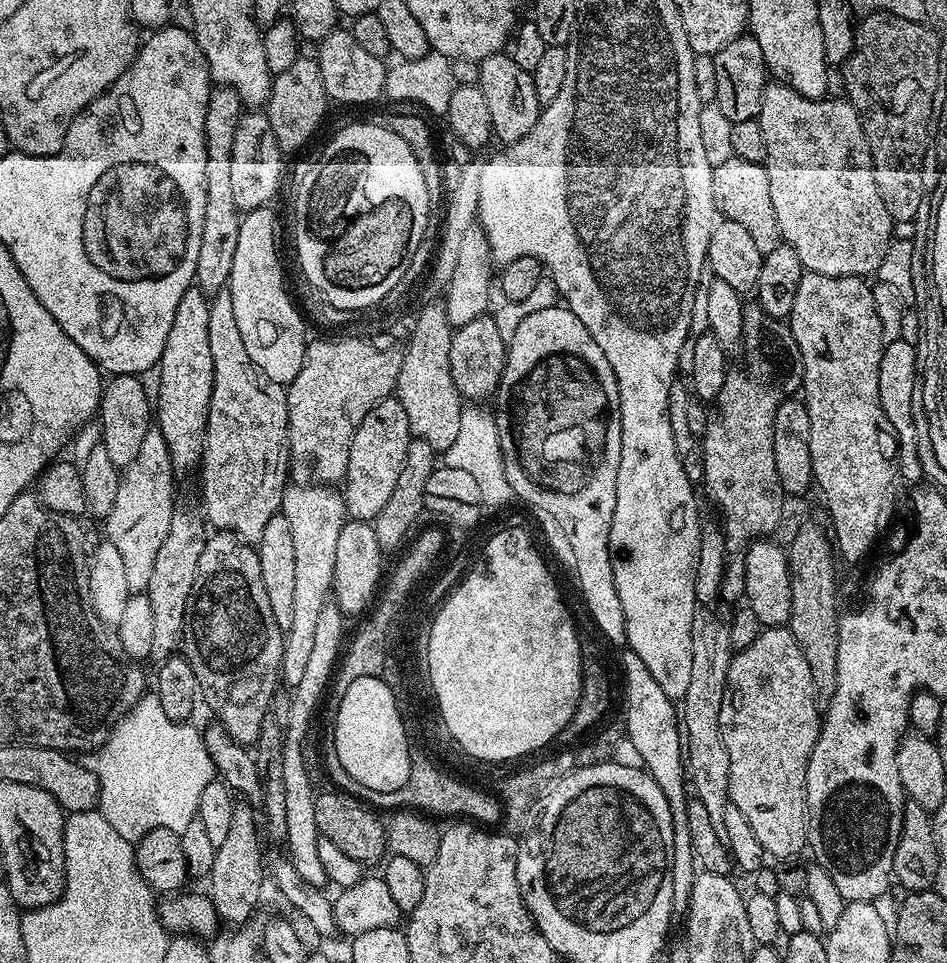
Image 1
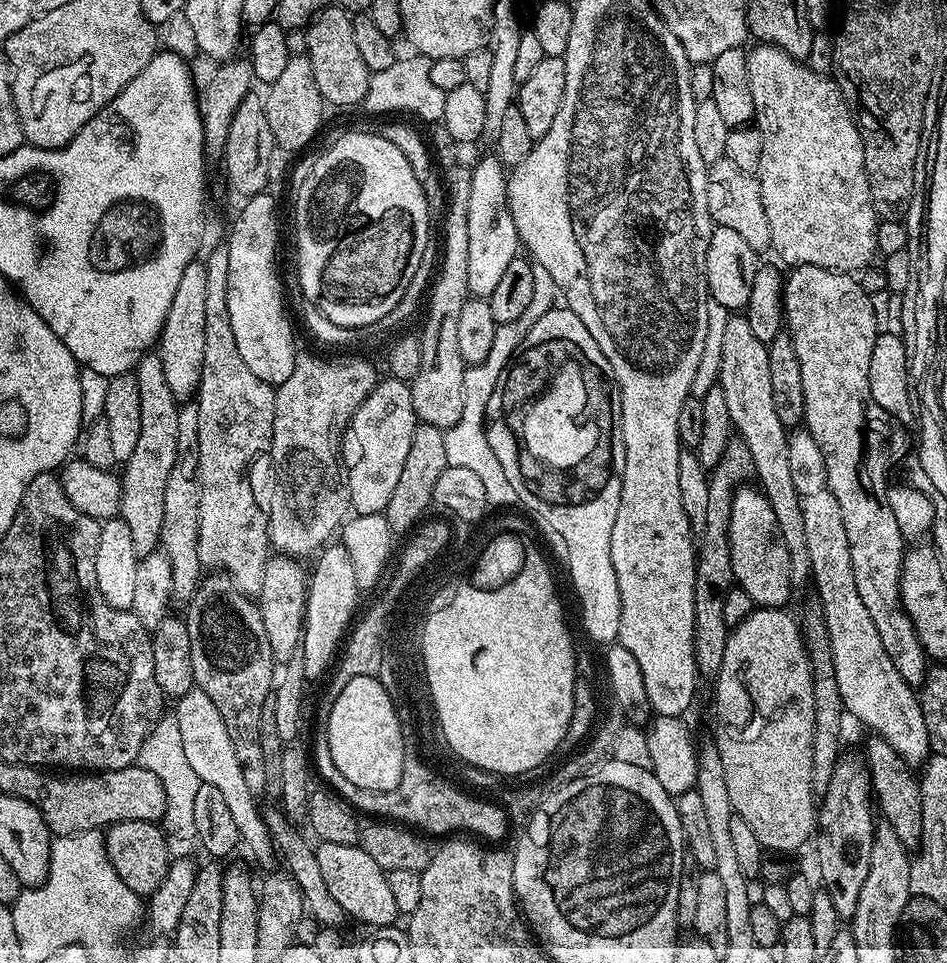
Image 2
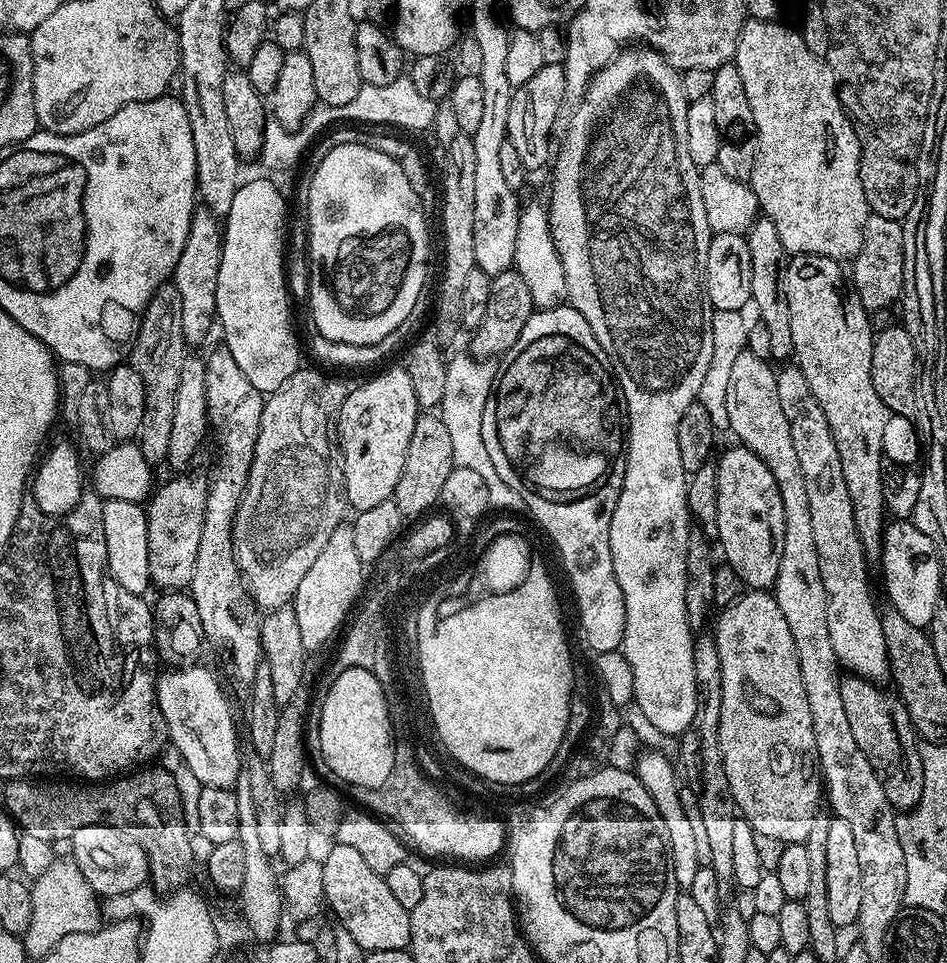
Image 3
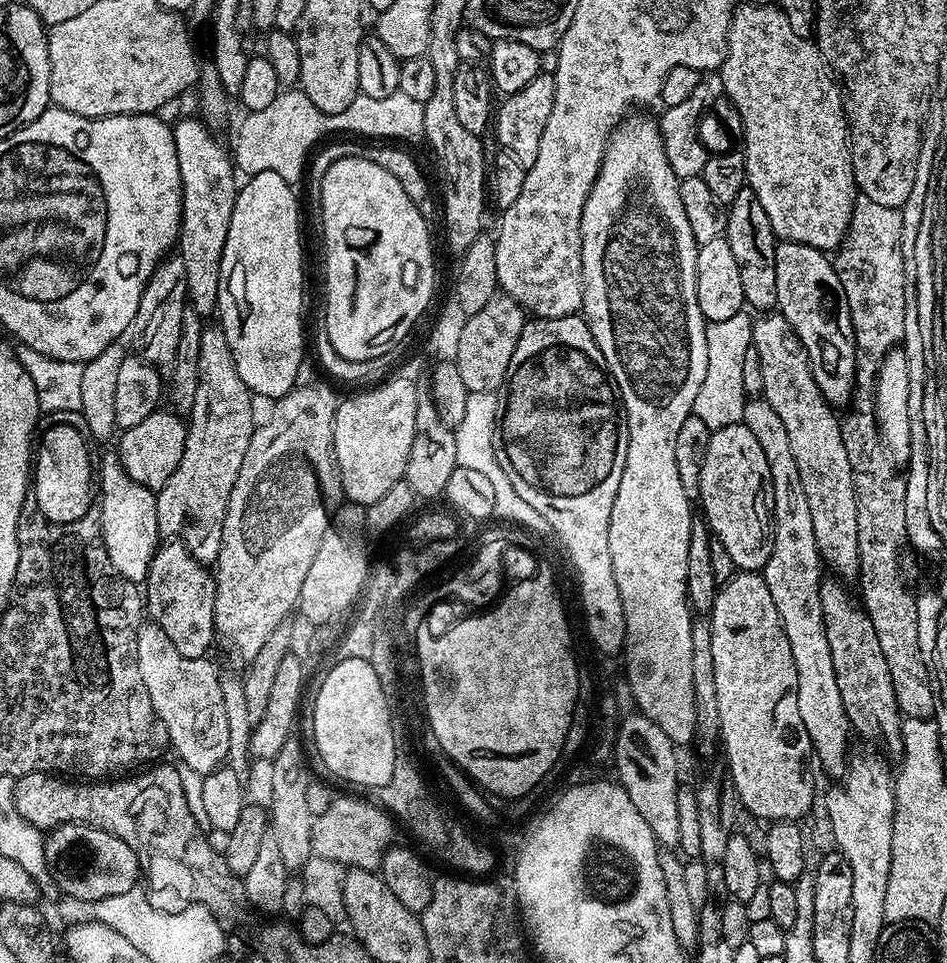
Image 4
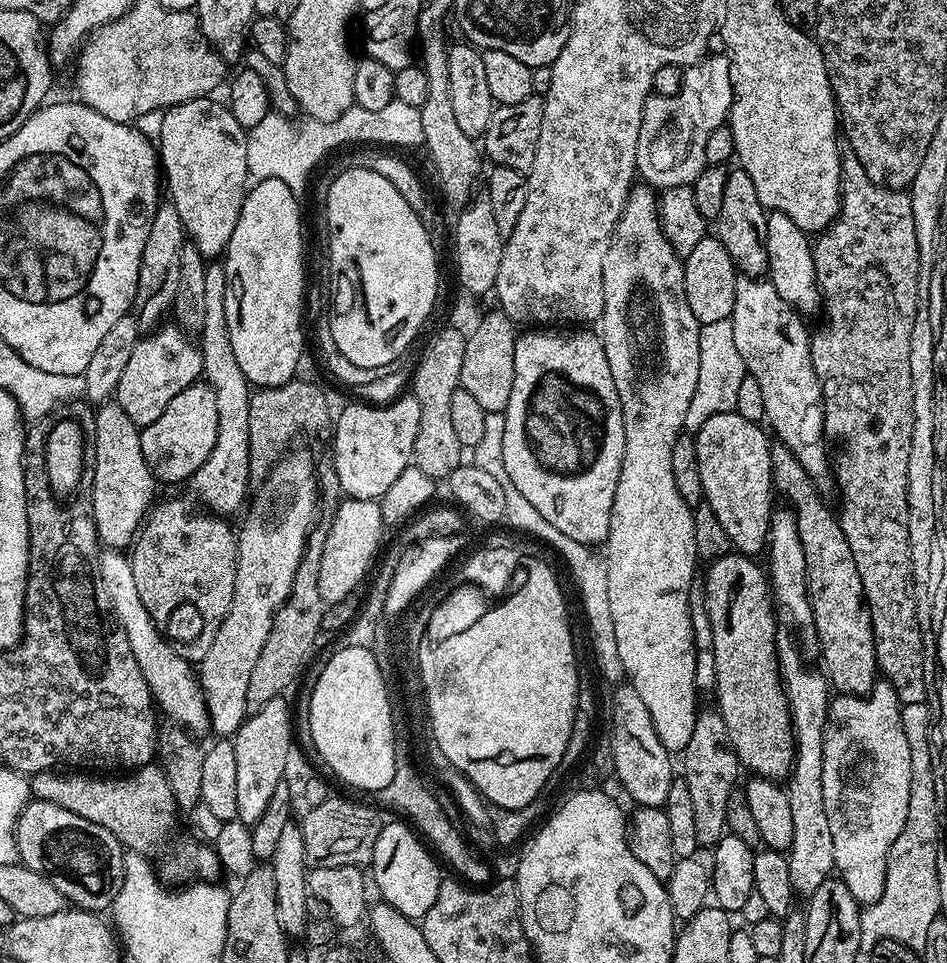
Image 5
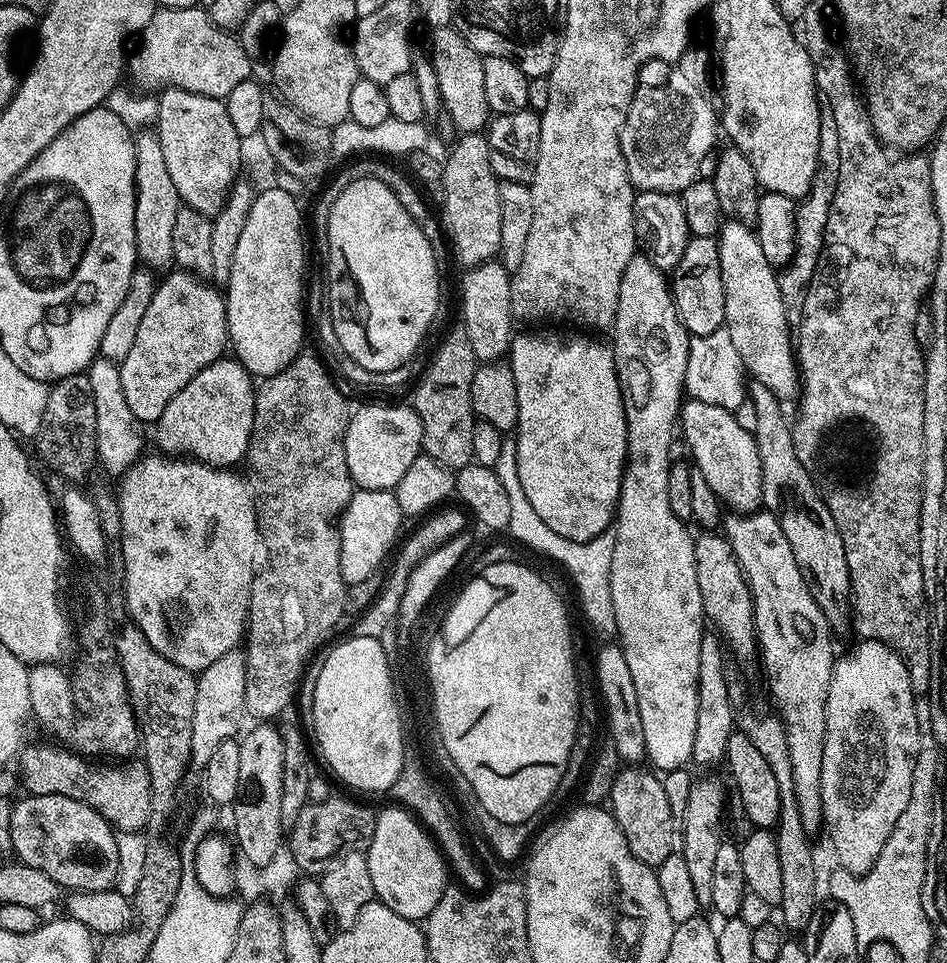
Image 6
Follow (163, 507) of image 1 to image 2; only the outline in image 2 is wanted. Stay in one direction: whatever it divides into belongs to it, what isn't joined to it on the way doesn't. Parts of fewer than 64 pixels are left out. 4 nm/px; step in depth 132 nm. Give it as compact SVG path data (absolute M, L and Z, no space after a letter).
M146 354L137 362L134 375L138 382L142 426L134 454L123 461L122 498L119 519L130 526L130 539L134 542L137 557L148 556L157 549L162 534L162 501L166 495L166 477L174 466L174 453L178 446L178 401L170 394L166 373L162 370L162 358L158 354Z

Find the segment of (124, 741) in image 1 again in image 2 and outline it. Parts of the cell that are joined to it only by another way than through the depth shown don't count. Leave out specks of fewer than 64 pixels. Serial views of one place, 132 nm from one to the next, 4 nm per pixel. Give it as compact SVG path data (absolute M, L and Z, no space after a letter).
M165 714L156 721L140 751L139 763L146 770L158 774L162 786L166 790L166 810L162 817L162 824L173 837L180 840L192 840L194 830L194 797L198 795L200 779L194 774L190 761L186 759L186 750L182 750L182 733L178 731L175 715Z

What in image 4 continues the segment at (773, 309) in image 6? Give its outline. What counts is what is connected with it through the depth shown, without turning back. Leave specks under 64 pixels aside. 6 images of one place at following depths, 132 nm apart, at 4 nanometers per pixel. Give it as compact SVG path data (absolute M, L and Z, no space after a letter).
M779 314L761 315L752 325L752 347L756 348L765 378L763 399L774 406L778 418L790 434L790 447L794 450L794 462L798 462L798 474L802 478L802 490L806 490L806 502L810 505L810 518L814 522L814 542L818 542L821 561L828 564L833 573L845 582L859 577L858 554L858 502L854 490L854 478L850 470L850 458L842 442L841 421L836 420L833 405L818 390L814 382L808 352L796 336L795 330Z

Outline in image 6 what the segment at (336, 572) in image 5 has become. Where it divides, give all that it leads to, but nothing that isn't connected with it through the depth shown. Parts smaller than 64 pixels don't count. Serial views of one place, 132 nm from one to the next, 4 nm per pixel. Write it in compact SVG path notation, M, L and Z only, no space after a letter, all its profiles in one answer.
M365 488L353 491L338 525L340 566L345 585L362 582L369 574L381 571L380 563L385 559L384 564L389 559L390 553L397 543L396 535L400 532L400 523L402 523L402 517L395 491L383 492Z

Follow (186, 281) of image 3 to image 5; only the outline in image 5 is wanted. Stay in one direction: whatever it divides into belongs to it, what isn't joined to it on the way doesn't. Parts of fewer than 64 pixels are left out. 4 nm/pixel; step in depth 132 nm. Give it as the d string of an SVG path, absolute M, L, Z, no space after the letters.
M203 96L197 100L176 104L159 117L158 163L166 181L167 199L178 210L178 218L182 218L190 243L206 258L220 258L228 251L228 243L234 234L234 226L238 226L238 214L242 214L242 202L250 184L246 162L248 134L238 122L238 118L234 118L227 103L219 104L212 99L216 98Z

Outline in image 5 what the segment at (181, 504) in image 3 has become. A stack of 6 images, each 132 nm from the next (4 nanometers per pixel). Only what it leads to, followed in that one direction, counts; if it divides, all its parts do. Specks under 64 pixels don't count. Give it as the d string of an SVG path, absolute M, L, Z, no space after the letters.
M223 263L208 264L205 289L206 318L198 333L198 343L204 367L203 379L216 395L218 442L214 450L210 450L210 458L206 458L206 462L202 462L202 466L198 466L192 475L190 487L196 491L195 499L200 499L199 503L207 511L228 518L231 512L239 513L250 496L250 385L246 374L238 370L238 361L230 346L230 329L226 327L226 270Z

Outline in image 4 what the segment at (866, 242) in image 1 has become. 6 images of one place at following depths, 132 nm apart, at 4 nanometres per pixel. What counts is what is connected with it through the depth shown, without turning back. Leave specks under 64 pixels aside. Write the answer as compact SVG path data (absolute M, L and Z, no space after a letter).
M744 2L732 13L732 21L728 27L728 53L724 59L724 65L718 70L719 76L718 84L723 95L732 100L734 106L738 106L738 114L742 114L744 123L742 151L748 175L747 187L752 188L754 194L758 194L758 202L762 202L762 210L766 210L766 218L770 218L770 226L775 230L777 237L781 241L789 240L795 244L814 246L825 254L839 248L844 243L844 237L847 236L848 228L852 224L852 211L858 189L852 169L852 146L848 135L848 117L844 114L842 92L819 48L809 37L794 34L794 29L790 27L786 14L775 3L748 4Z

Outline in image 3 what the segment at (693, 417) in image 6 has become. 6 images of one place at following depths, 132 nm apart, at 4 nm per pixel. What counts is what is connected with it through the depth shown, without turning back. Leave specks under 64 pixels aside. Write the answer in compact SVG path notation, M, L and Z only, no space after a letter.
M735 446L721 454L715 461L717 470L717 522L718 545L724 551L723 559L732 567L734 574L742 578L745 589L768 590L778 578L778 562L782 558L782 538L784 537L784 515L782 514L782 494L778 494L778 482L770 474L770 466L758 458L749 448Z

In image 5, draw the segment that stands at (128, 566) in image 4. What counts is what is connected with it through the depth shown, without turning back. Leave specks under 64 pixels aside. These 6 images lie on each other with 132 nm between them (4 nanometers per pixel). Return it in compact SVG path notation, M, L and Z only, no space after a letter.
M105 402L96 411L96 449L90 452L90 476L92 472L92 504L90 511L96 523L96 532L101 541L111 548L131 549L140 529L143 528L148 513L157 499L158 481L153 476L150 466L146 466L146 458L142 458L141 428L126 415L126 410L115 402Z

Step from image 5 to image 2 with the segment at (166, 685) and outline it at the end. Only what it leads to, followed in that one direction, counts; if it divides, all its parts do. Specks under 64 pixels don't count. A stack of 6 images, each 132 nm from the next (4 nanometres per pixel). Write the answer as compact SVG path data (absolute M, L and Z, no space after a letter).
M193 687L175 701L174 715L178 722L178 731L182 733L182 750L186 750L186 759L194 769L194 774L202 784L214 786L222 793L230 814L234 817L234 826L238 826L240 844L248 847L253 858L268 868L274 860L274 845L272 836L268 833L268 827L264 821L264 813L258 803L258 797L250 794L242 775L242 769L238 766L238 757L234 754L234 746L230 742L230 734L226 730L226 722L222 722L222 714L218 714L218 706L206 698L201 688Z

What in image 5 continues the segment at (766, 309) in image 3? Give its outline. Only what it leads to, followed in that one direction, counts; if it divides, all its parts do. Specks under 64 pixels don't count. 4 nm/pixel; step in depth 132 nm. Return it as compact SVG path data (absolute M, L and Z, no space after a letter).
M736 166L729 171L726 178L725 197L722 210L714 222L714 235L722 242L722 246L726 246L726 254L730 254L730 258L736 263L737 273L757 278L763 277L768 270L766 254L768 212L762 206L762 202L758 202L754 181L751 180L750 174L746 174L744 168Z

